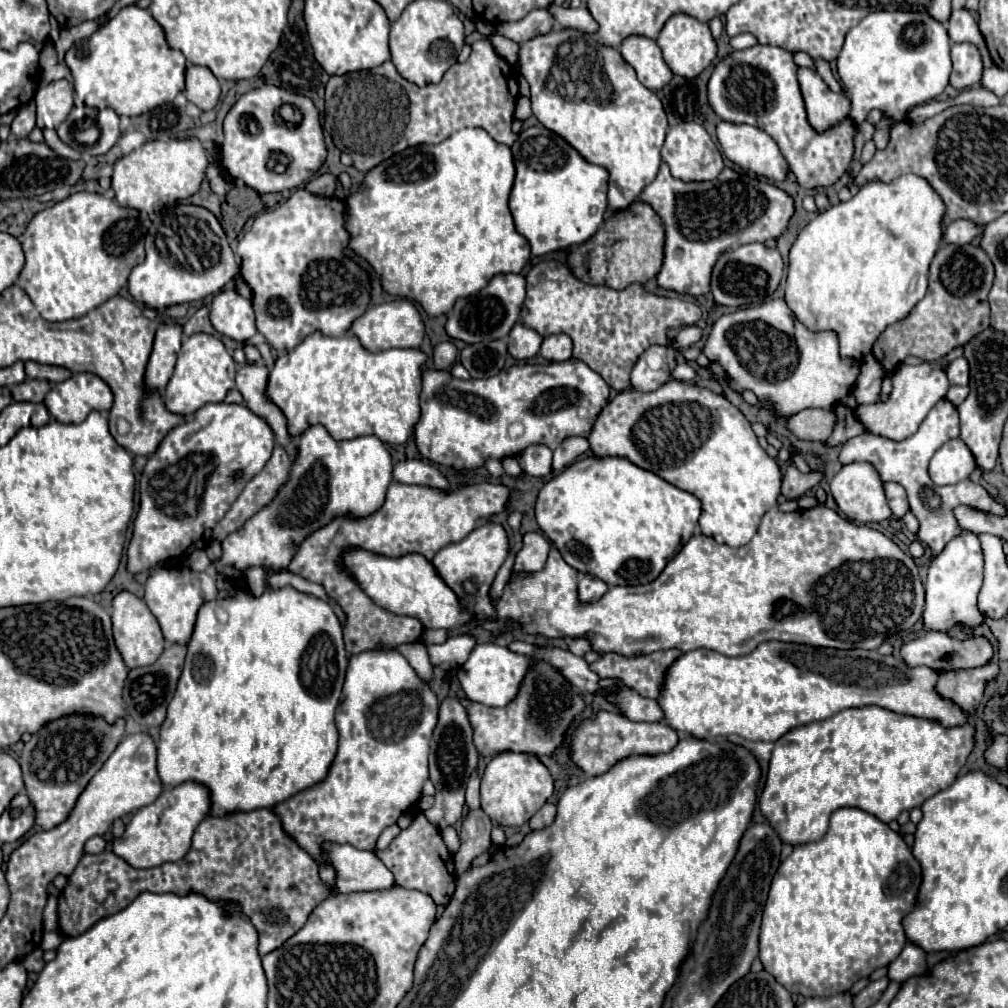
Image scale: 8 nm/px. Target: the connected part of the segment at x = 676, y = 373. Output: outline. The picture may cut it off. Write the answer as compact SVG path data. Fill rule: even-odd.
M686 362L678 363L671 374L672 378L681 381L691 381L696 376L694 369Z

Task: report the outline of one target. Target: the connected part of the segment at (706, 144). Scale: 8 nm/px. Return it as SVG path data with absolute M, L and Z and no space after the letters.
M680 122L668 130L664 146L662 146L662 160L670 166L672 176L680 178L684 182L714 180L724 168L724 162L722 162L722 156L720 156L716 144L712 142L712 138L704 130L704 126L700 126L698 122Z

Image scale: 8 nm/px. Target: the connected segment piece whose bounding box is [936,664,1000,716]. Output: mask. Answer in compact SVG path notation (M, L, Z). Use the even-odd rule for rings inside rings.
M998 664L974 668L974 672L942 672L936 682L936 692L950 698L964 714L974 714L982 702L986 684L1000 674Z

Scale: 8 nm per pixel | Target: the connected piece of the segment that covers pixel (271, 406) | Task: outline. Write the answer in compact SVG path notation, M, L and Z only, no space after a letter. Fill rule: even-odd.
M244 364L236 374L236 388L244 396L246 406L254 414L268 420L268 424L272 426L272 430L276 434L276 440L280 442L280 446L288 452L290 460L294 462L298 456L296 438L288 432L288 420L282 414L282 410L266 396L268 374L270 374L268 368L262 364Z

